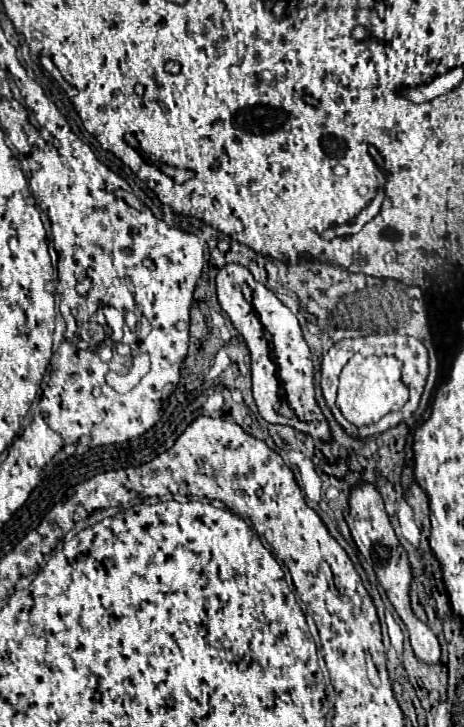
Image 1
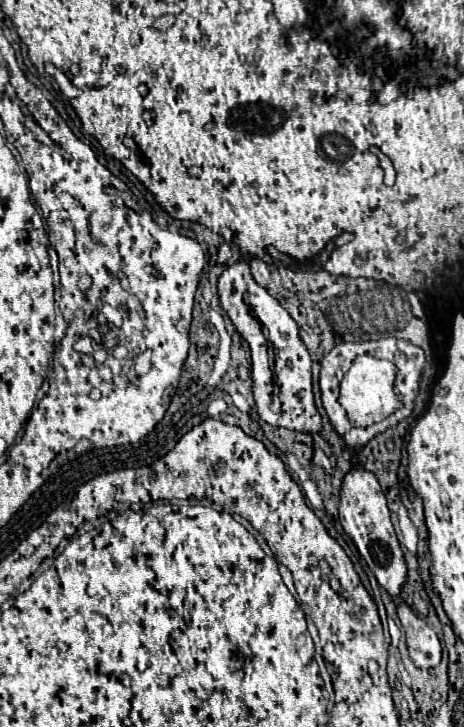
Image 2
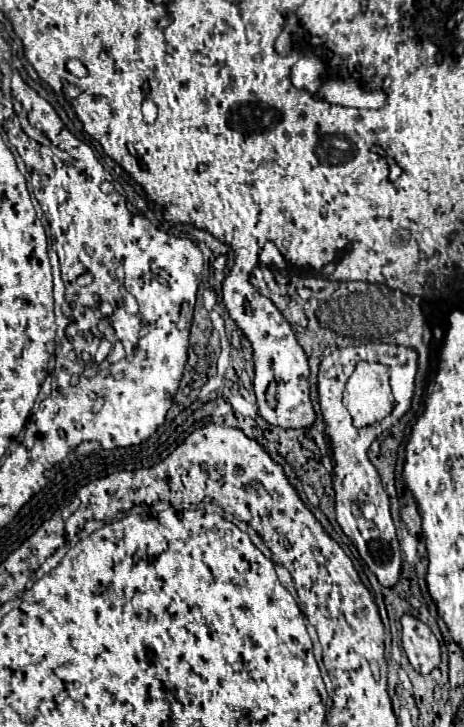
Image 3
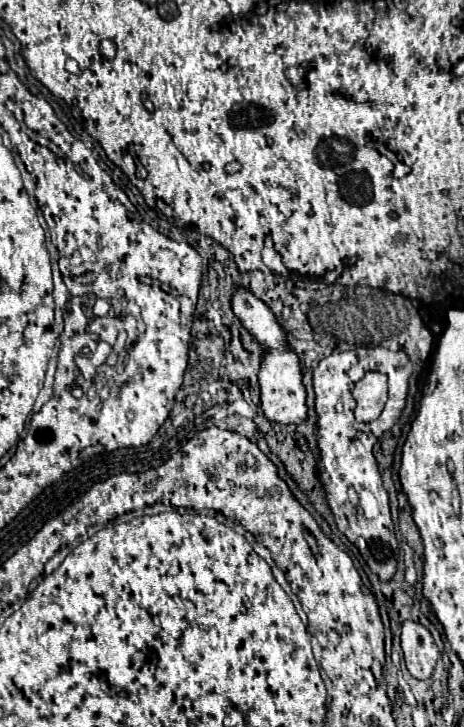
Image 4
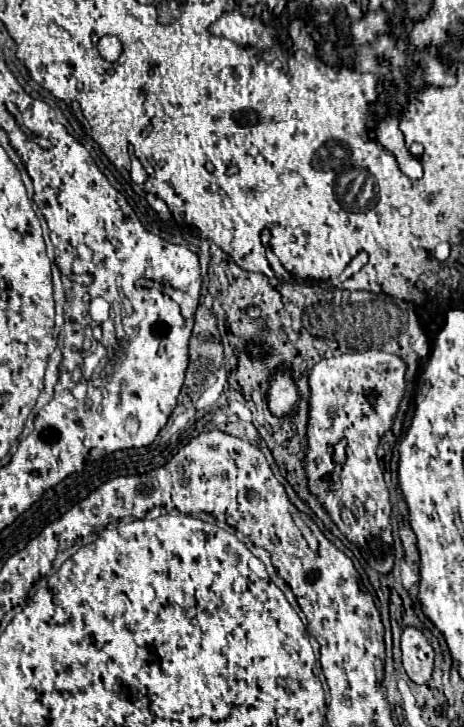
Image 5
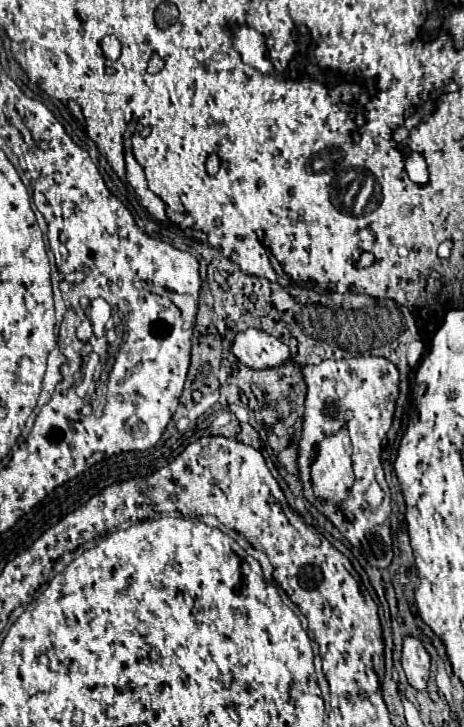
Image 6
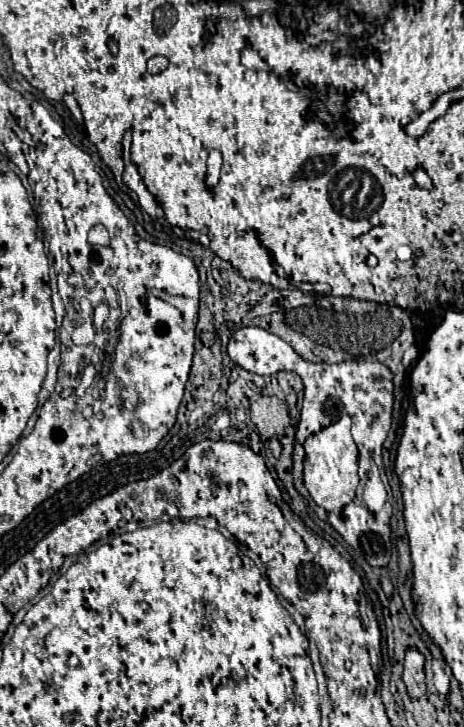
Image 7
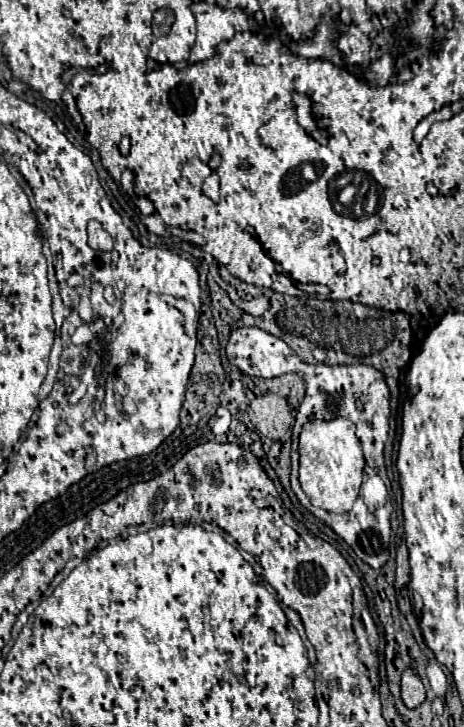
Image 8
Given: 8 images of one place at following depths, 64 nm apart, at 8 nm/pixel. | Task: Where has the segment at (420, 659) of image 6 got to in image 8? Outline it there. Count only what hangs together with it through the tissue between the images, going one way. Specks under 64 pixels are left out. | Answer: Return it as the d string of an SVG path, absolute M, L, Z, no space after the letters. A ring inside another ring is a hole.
M408 668L402 672L402 702L406 704L406 708L418 708L424 700L426 700L426 690L420 682L420 678Z

